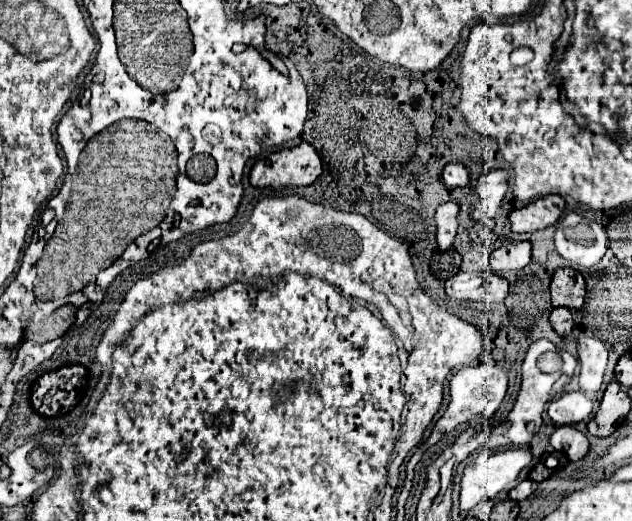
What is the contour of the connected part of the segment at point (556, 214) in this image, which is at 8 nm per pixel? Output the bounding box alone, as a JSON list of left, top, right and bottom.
[509,195,565,233]

